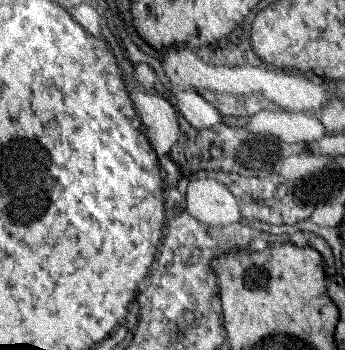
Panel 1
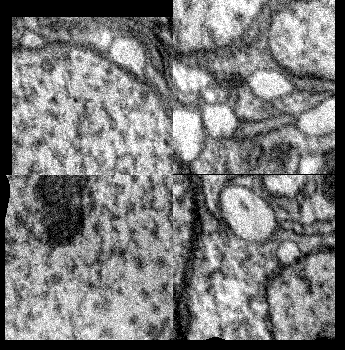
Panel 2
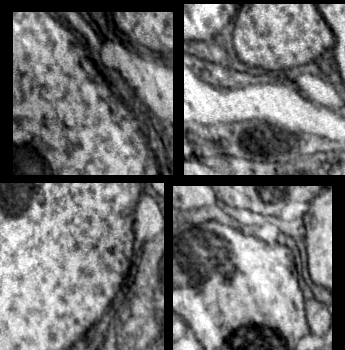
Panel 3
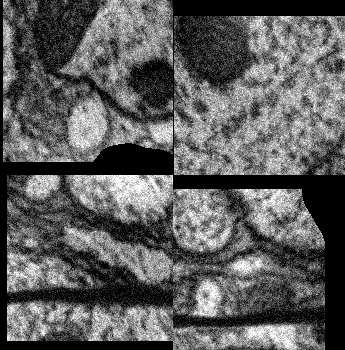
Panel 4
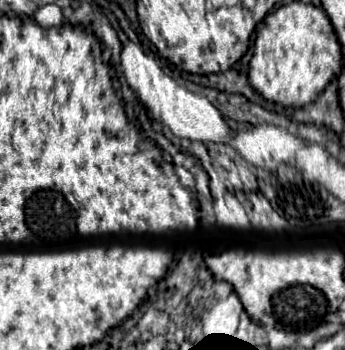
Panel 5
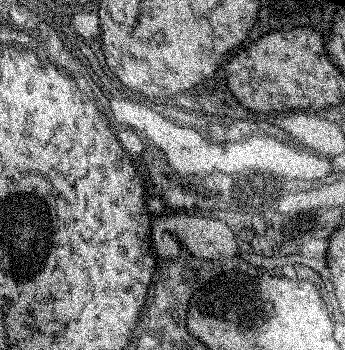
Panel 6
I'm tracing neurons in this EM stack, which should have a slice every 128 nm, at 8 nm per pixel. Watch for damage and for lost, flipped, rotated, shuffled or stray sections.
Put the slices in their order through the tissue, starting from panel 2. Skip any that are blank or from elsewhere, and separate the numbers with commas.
2, 1, 6, 3, 5, 4

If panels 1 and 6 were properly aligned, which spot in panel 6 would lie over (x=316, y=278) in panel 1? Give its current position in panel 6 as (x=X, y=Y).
(x=316, y=310)

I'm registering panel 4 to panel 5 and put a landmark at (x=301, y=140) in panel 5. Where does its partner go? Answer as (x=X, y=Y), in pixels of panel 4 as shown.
(x=240, y=260)

